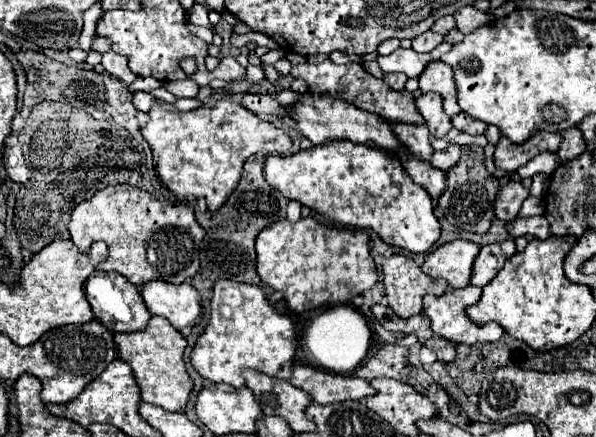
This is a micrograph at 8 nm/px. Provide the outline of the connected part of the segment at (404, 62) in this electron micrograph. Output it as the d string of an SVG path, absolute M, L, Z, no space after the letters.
M442 42L434 52L430 52L430 54L418 54L418 52L414 52L412 48L410 50L404 50L404 48L398 48L398 50L394 50L392 54L388 54L388 56L378 56L376 58L376 62L378 62L378 66L382 68L382 72L404 72L408 78L418 78L422 72L424 72L424 68L426 68L426 64L430 62L430 60L434 60L434 58L440 58L444 52L448 52L452 48L452 44L448 44L448 42Z

